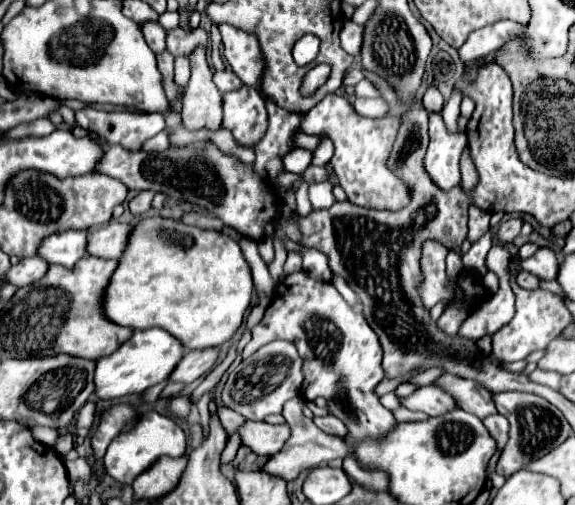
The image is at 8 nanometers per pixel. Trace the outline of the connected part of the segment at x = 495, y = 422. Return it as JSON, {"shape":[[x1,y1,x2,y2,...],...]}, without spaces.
{"shape":[[493,414,493,416,485,418,483,424,485,424,485,428,489,430,489,434,497,440,497,446,503,448,505,442,507,442,507,432,509,432,509,422,507,422,507,418,501,416,501,414]]}

